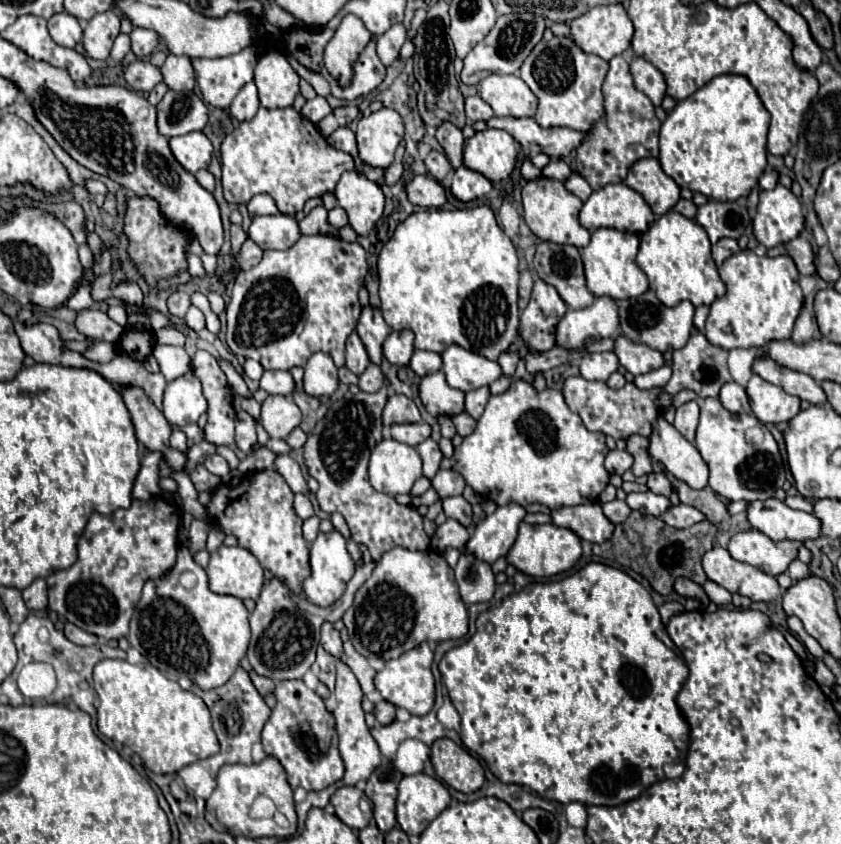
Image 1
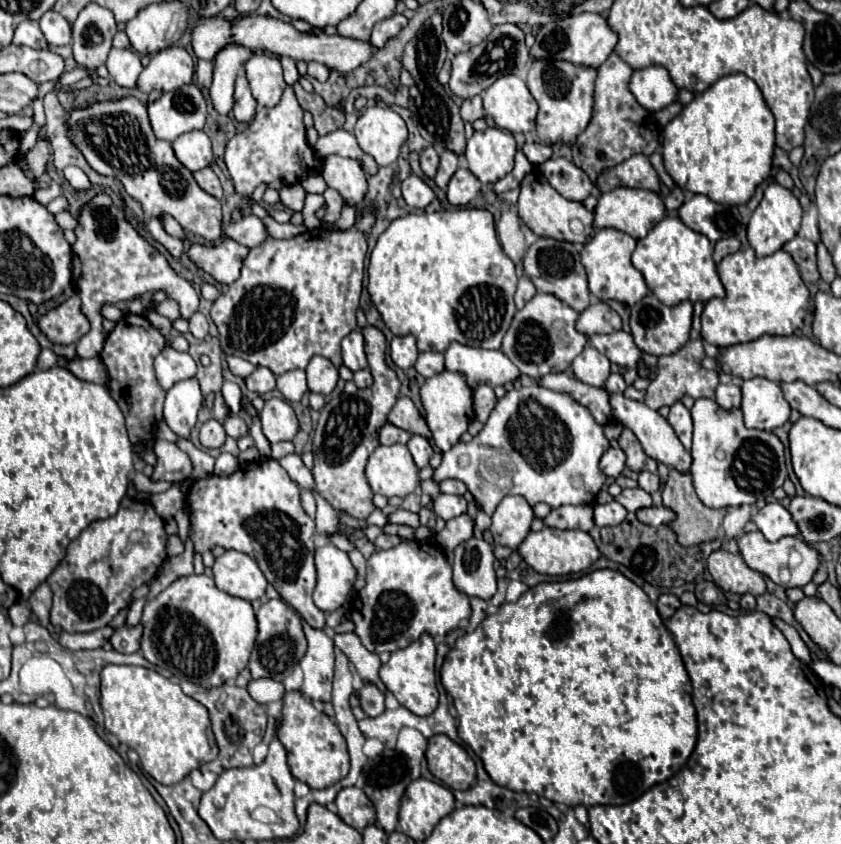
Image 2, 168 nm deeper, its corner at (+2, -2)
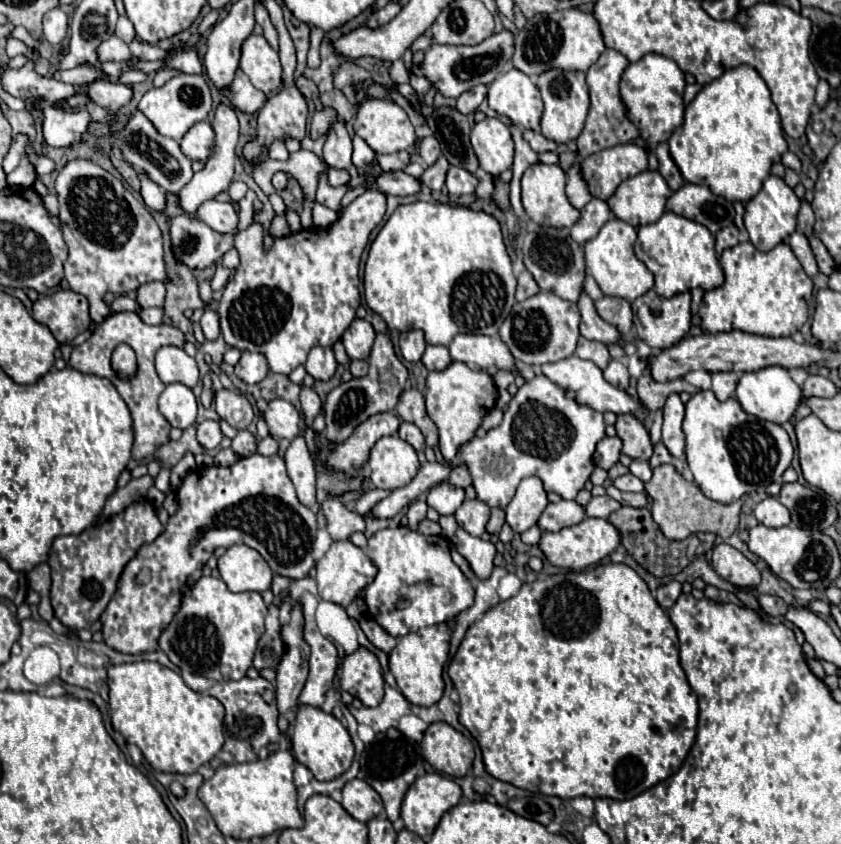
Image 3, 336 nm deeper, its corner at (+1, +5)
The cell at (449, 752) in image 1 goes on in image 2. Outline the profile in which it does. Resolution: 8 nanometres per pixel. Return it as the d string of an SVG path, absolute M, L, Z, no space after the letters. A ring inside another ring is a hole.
M446 735L428 739L426 761L430 773L450 789L468 789L476 779L476 765L468 751Z

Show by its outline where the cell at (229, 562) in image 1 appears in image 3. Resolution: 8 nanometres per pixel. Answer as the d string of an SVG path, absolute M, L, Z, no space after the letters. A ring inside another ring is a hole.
M245 544L229 546L217 568L231 592L263 592L271 588L271 568L257 550Z

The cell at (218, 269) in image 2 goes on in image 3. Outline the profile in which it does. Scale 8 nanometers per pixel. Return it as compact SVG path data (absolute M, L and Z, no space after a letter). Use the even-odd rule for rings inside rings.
M177 216L171 220L171 240L175 256L189 268L207 268L233 248L233 236L213 232L197 218Z

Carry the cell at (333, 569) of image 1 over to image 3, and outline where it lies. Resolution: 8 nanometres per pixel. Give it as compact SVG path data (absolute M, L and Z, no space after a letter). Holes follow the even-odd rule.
M339 540L339 542L333 542L331 548L323 554L323 558L317 562L315 578L319 586L319 596L323 600L347 606L359 594L359 590L363 590L375 576L377 576L377 568L371 564L365 552L355 544L351 544L349 540Z

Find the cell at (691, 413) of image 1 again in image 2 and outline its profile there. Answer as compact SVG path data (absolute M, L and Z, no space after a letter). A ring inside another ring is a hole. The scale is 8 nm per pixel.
M676 401L670 407L668 423L672 425L672 429L674 429L676 437L680 439L680 443L684 445L684 449L690 451L690 443L692 443L692 417L690 417L690 411L680 401Z

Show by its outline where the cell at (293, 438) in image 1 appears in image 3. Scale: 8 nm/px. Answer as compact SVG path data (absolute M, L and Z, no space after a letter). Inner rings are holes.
M267 436L267 438L263 438L263 440L257 442L257 452L263 454L263 456L277 454L277 450L279 450L279 442L273 436Z

